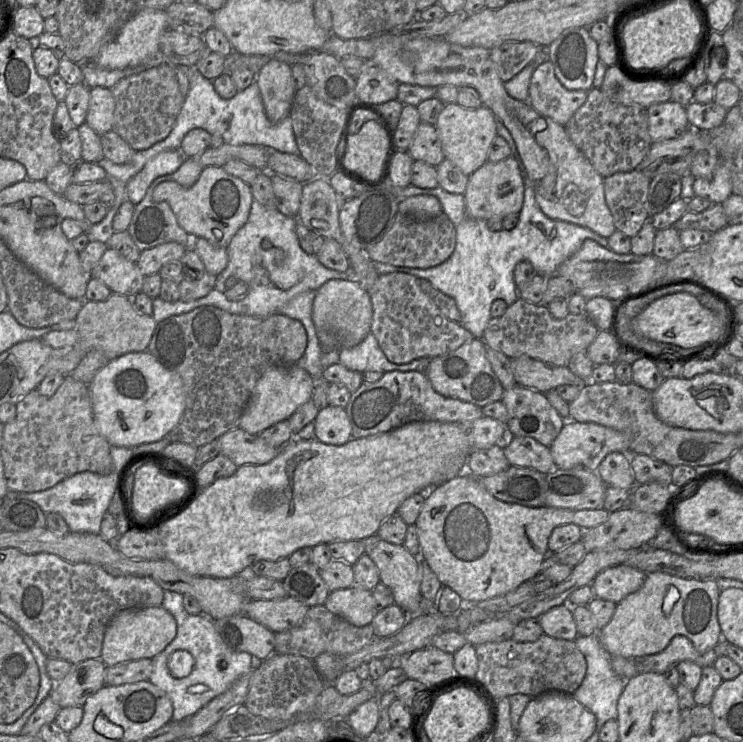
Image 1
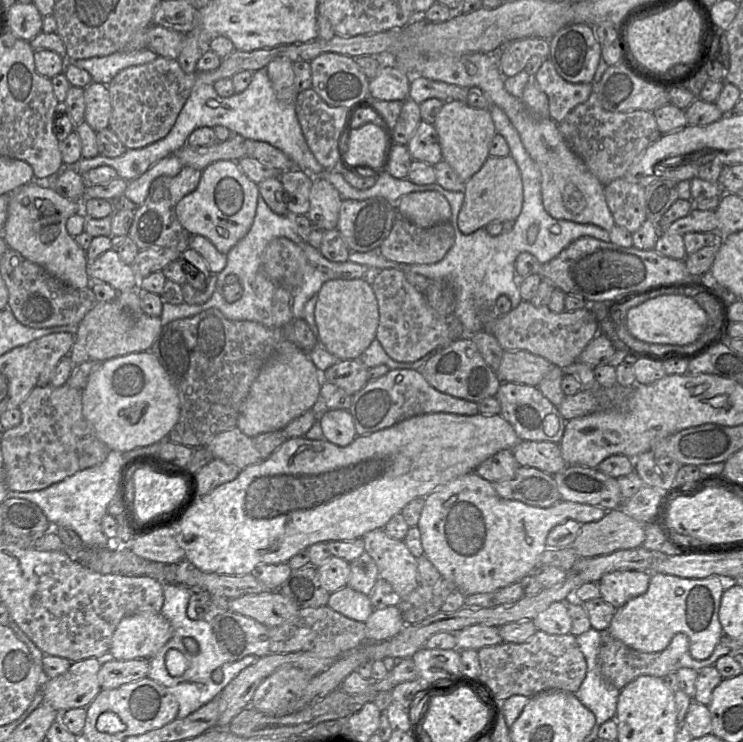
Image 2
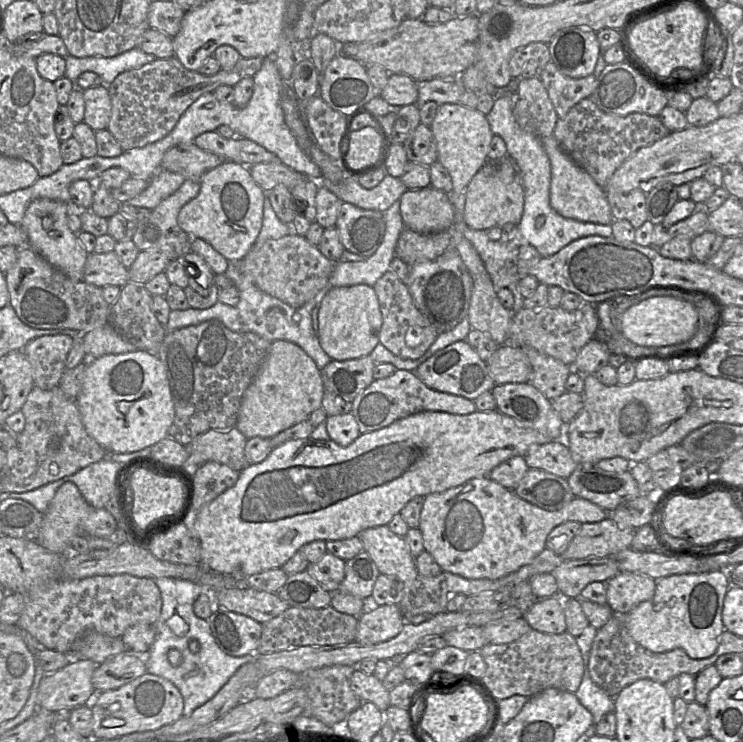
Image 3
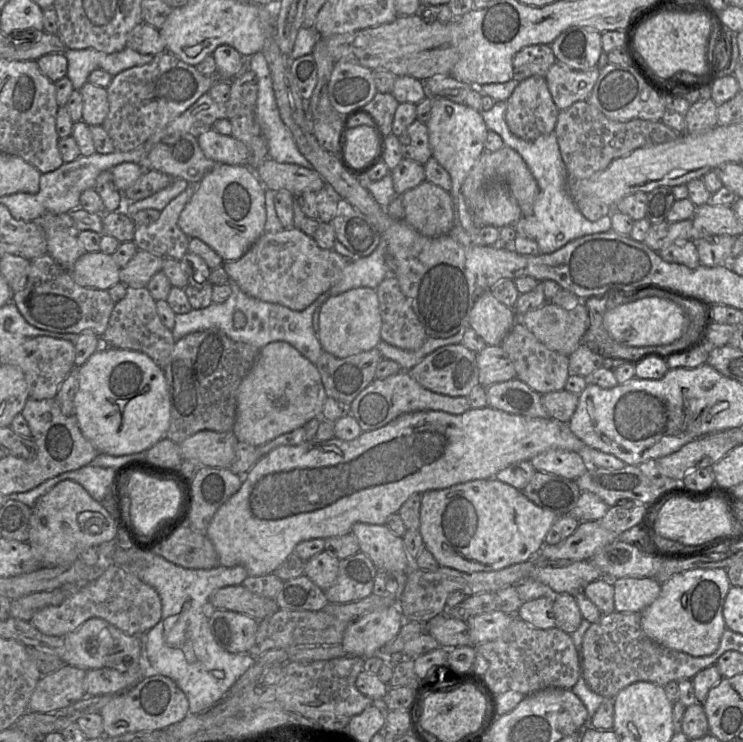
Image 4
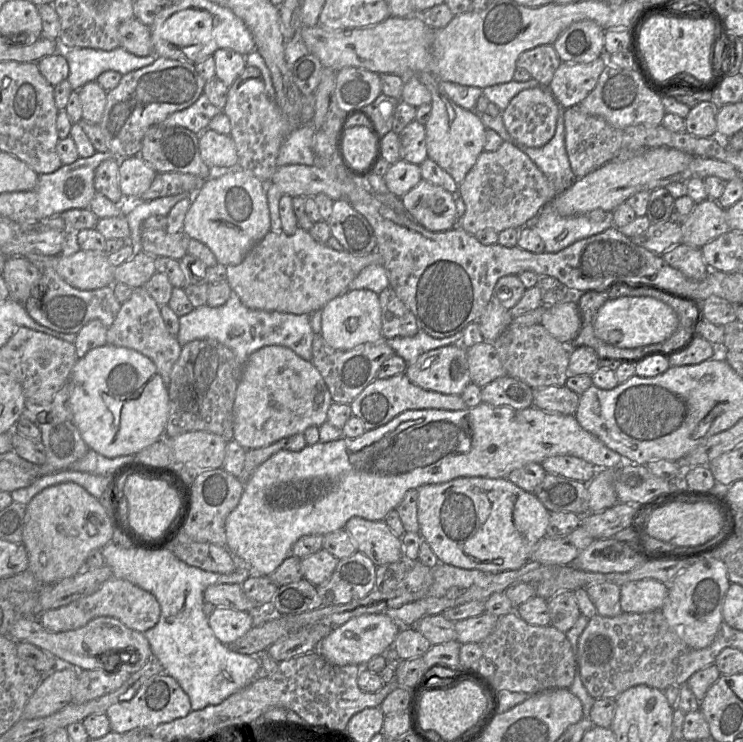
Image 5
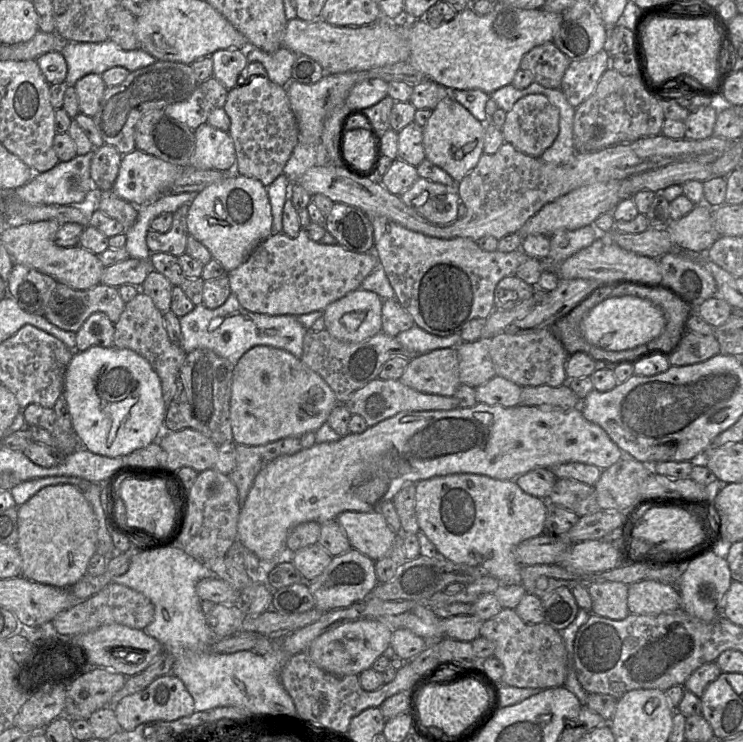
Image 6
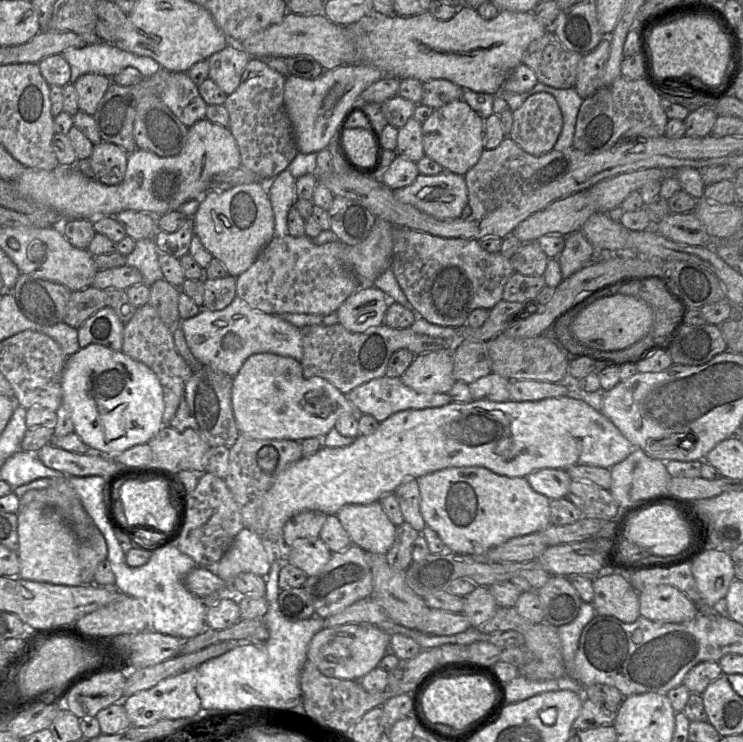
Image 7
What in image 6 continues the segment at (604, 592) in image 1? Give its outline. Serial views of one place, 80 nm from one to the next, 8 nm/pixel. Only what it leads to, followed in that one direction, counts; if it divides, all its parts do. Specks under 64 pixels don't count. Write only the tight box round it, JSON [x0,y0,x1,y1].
[627,581,681,615]

